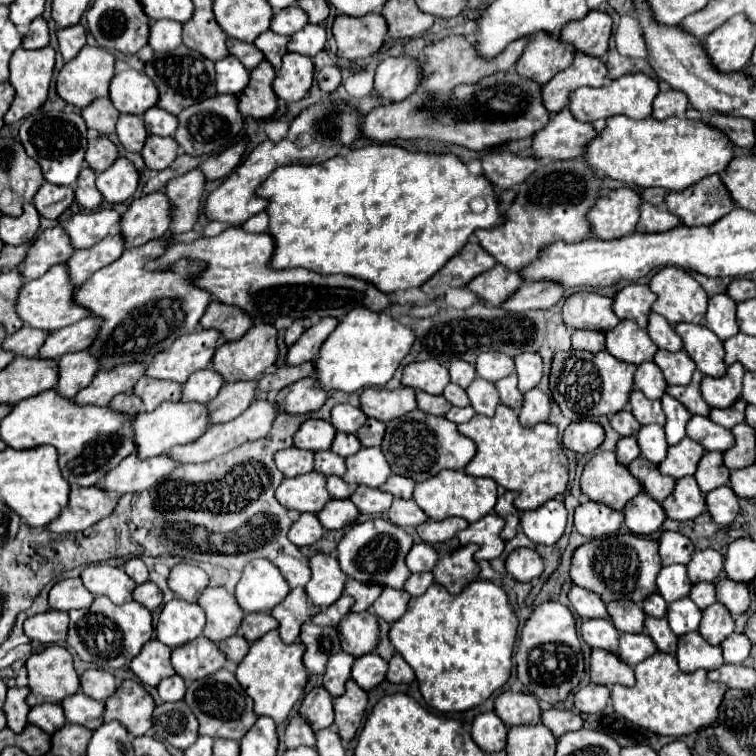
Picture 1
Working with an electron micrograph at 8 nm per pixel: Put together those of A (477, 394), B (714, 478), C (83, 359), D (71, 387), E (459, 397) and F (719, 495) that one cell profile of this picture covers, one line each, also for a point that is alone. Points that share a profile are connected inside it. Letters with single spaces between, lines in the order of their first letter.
A
B
C D
E
F

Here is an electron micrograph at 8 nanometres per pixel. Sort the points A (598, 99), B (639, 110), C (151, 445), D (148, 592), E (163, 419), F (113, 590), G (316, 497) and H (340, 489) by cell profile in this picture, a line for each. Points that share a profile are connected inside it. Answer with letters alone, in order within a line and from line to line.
A B
C E
D
F
G
H

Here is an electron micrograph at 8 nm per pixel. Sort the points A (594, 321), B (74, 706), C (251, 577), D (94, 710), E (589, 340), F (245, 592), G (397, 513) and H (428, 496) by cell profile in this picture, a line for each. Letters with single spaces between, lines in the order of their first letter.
A
B D
C F
E
G
H

